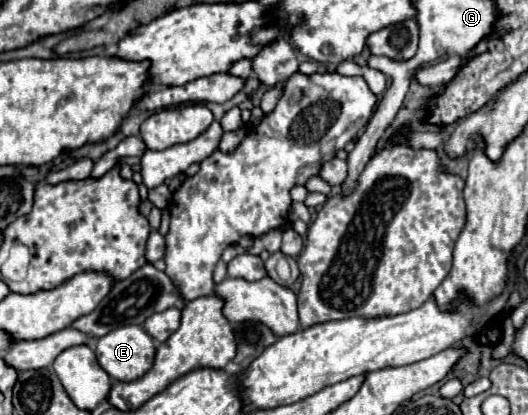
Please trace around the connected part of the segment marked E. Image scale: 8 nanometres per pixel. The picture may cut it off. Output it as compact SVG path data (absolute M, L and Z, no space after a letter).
M139 325L119 327L97 339L95 355L111 379L135 379L151 367L155 341Z

